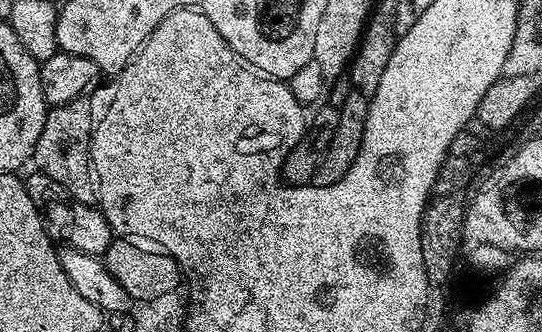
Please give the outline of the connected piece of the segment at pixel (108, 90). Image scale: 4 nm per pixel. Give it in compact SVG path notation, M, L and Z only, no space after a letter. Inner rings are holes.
M97 84L84 96L76 98L62 106L54 106L46 113L43 132L39 132L39 140L33 149L32 161L37 162L36 169L42 174L51 176L75 200L90 204L97 202L97 188L93 173L93 161L89 150L93 146L93 131L97 129L98 122L111 108L113 99L113 86Z

